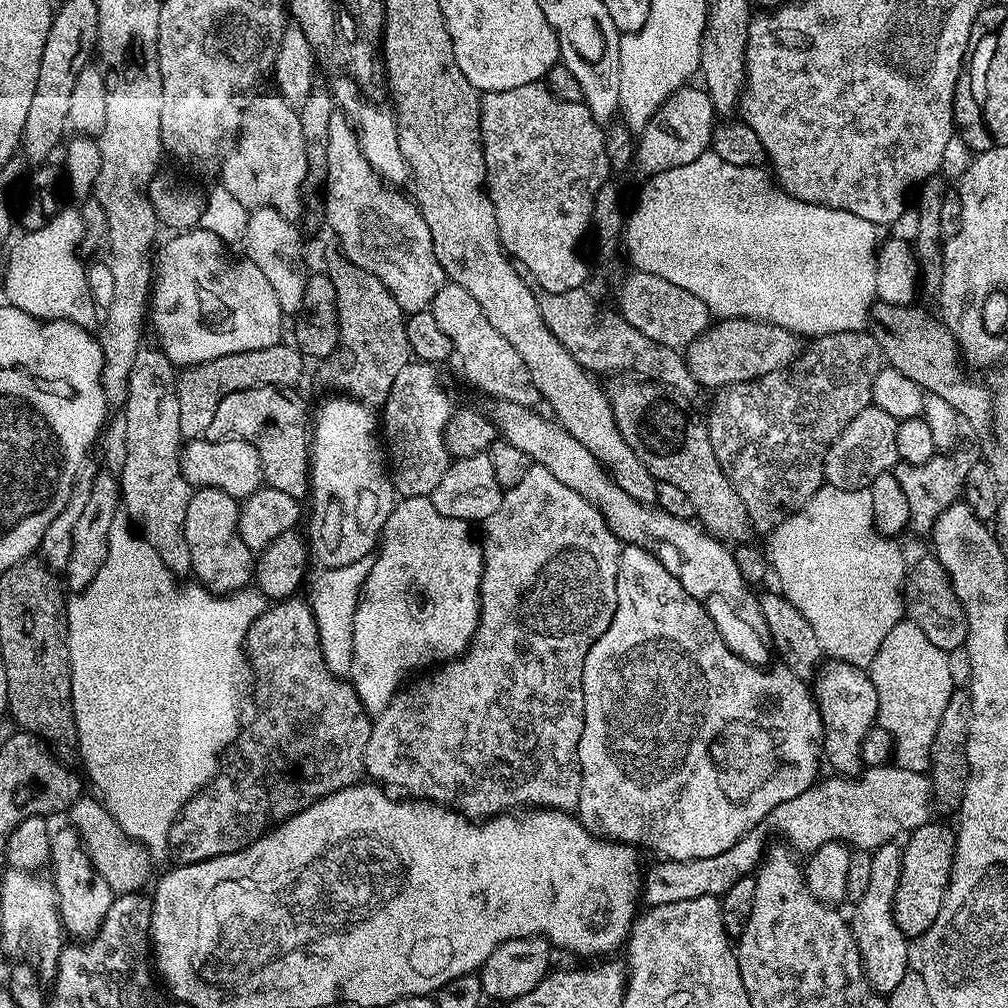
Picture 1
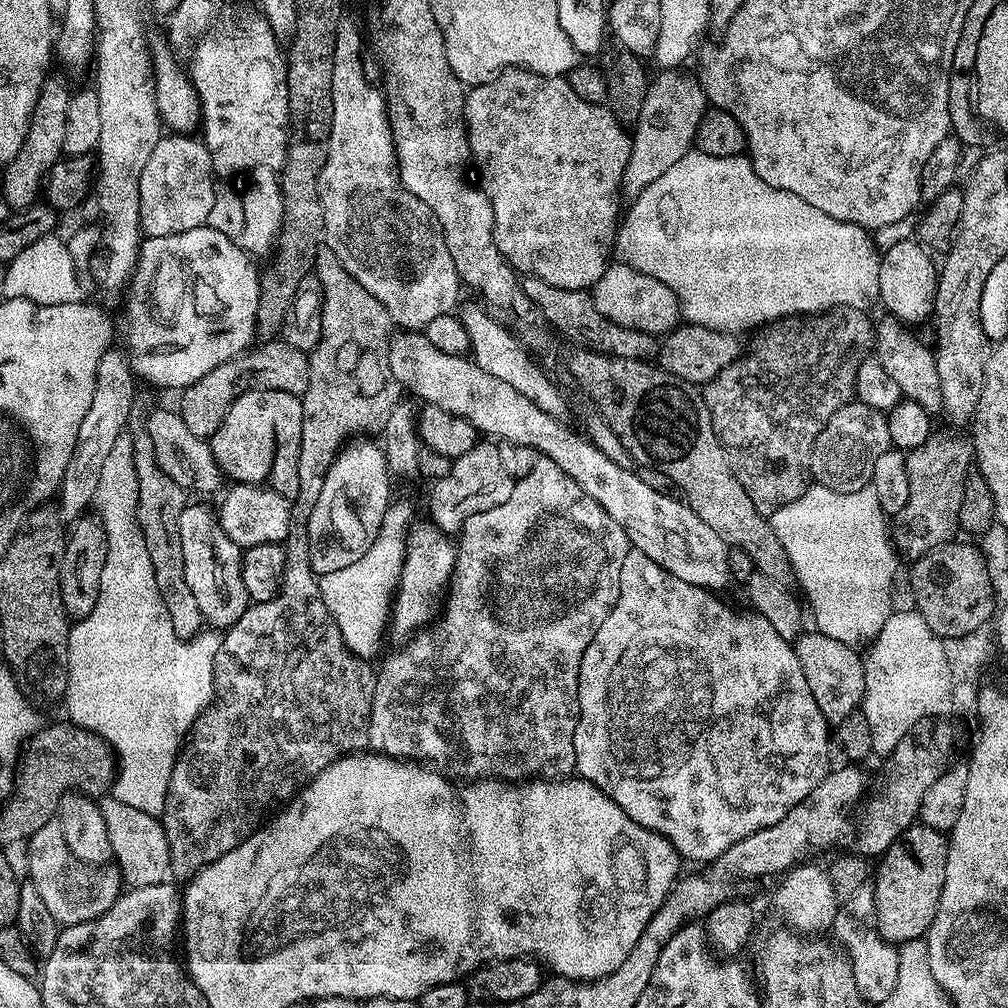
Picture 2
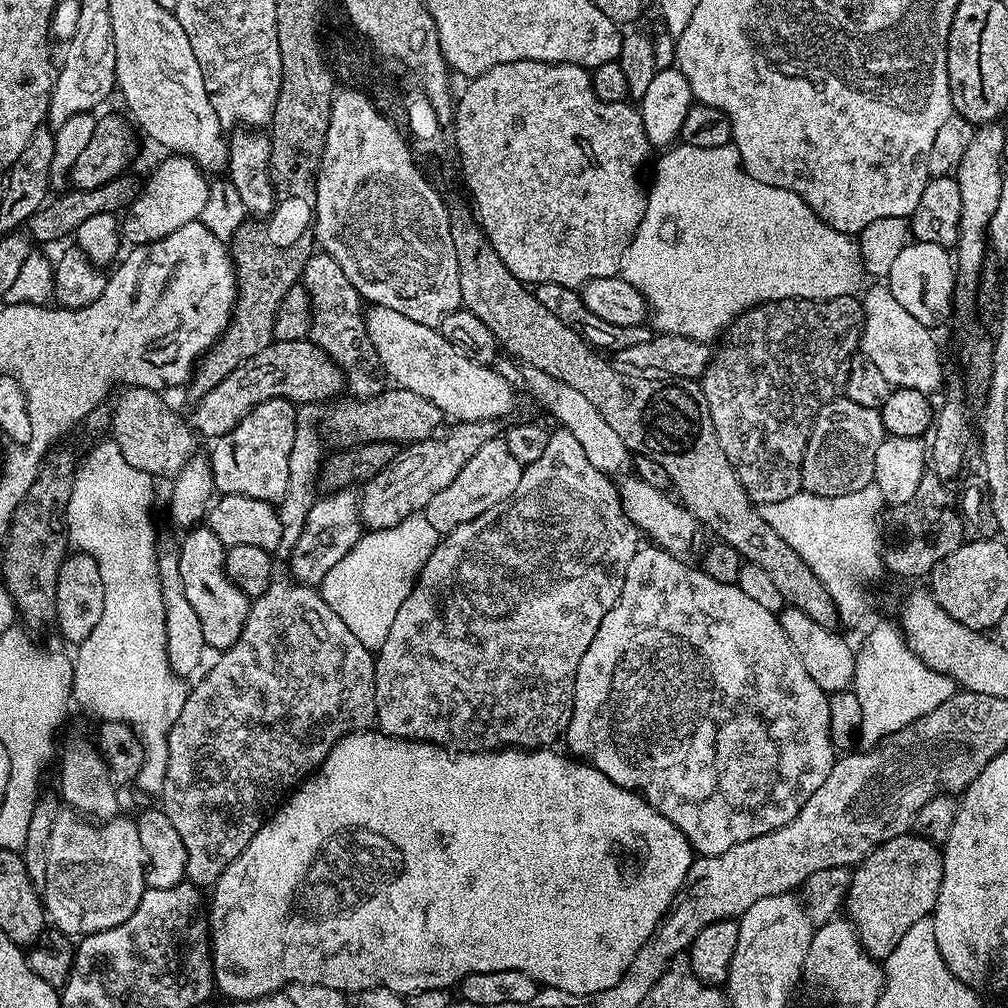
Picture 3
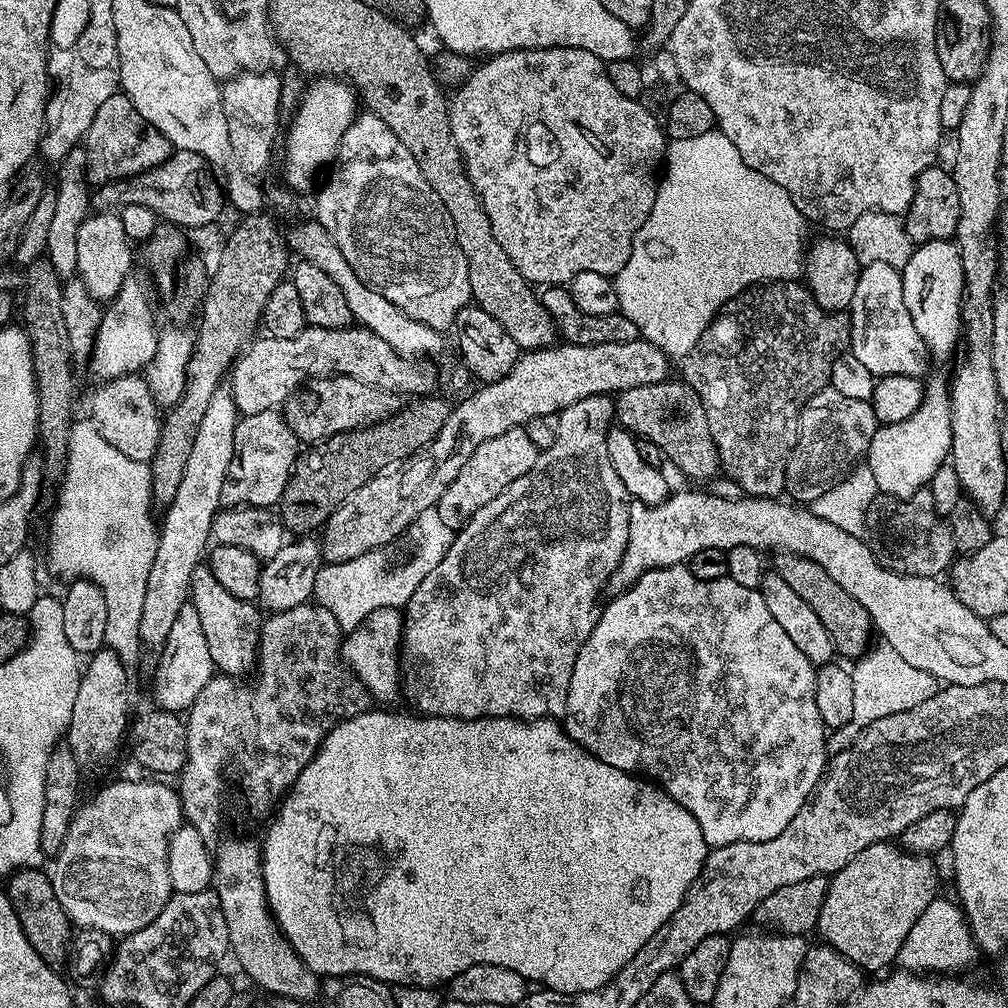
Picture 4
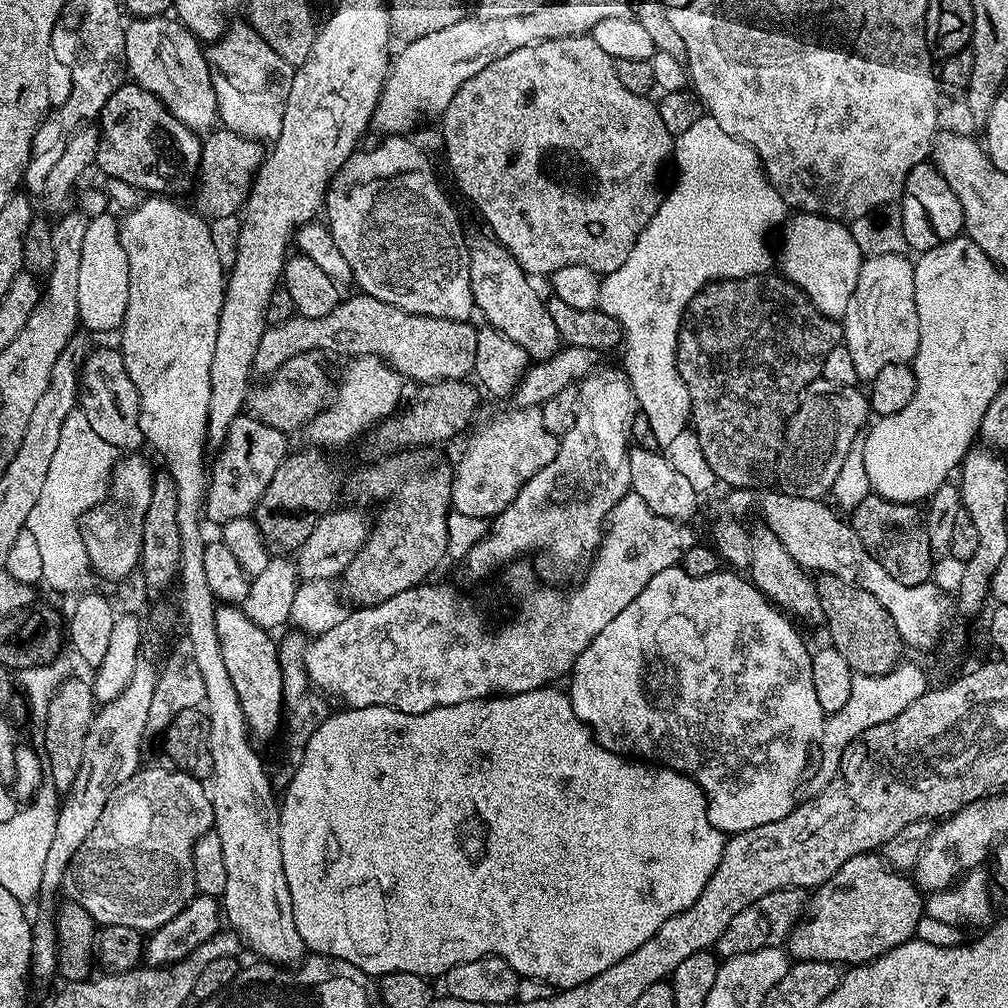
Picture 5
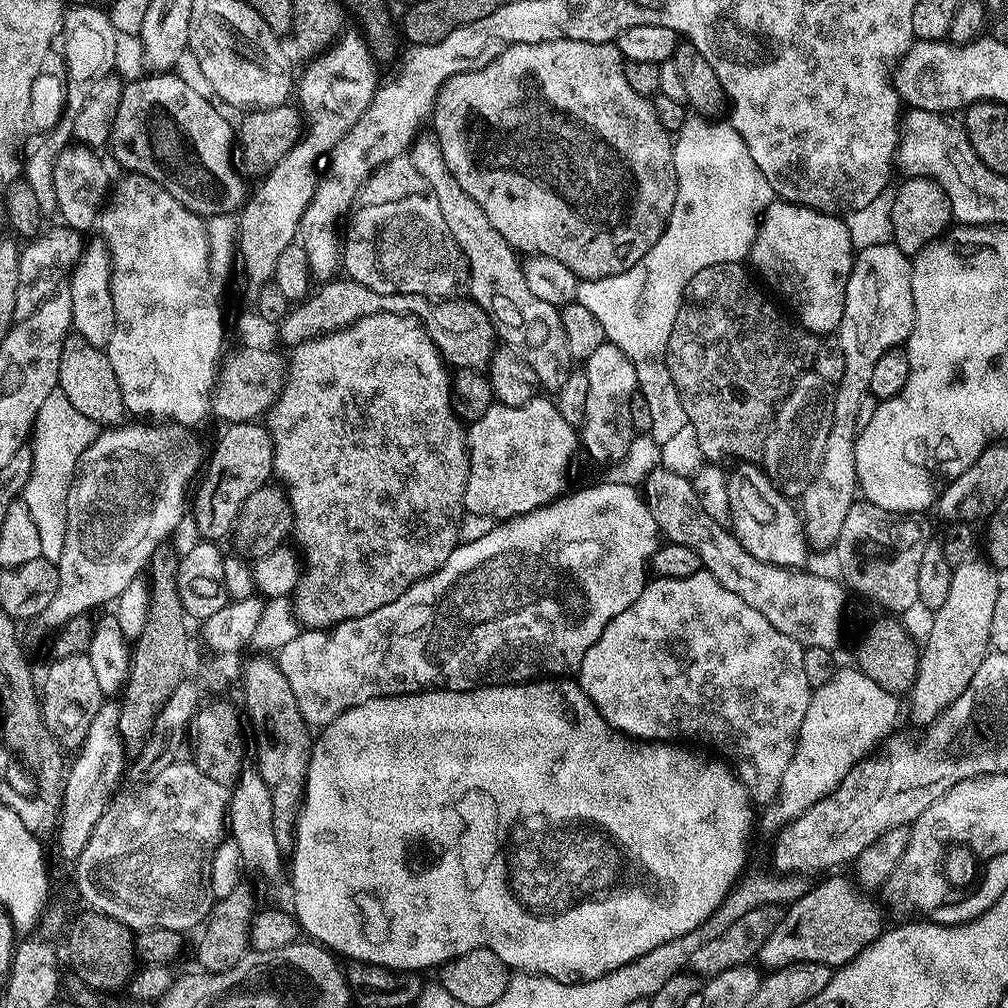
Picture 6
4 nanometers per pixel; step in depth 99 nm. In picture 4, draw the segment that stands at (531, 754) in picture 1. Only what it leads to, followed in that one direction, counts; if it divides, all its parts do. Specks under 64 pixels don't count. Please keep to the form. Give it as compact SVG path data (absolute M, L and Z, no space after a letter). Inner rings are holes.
M611 395L591 396L590 398L582 398L582 402L574 402L569 408L559 413L560 425L558 426L558 438L554 438L554 446L543 449L537 455L534 466L526 474L522 474L522 478L518 478L518 482L510 482L510 486L506 490L502 490L502 494L498 494L498 498L494 498L494 502L486 502L486 506L482 506L482 510L478 510L471 516L465 524L453 535L452 545L446 550L446 554L442 558L442 562L438 562L438 566L434 566L434 570L430 570L430 574L426 574L426 578L422 578L422 582L418 582L418 586L414 590L414 594L410 597L406 605L406 611L402 616L402 660L406 665L406 675L402 680L402 692L408 700L413 704L415 711L422 716L457 716L459 720L479 720L482 716L510 716L518 720L542 720L545 718L560 718L567 713L566 698L570 694L570 674L574 674L574 662L578 662L578 654L582 650L582 646L586 642L586 638L590 638L590 634L594 630L594 626L598 622L602 611L602 599L600 600L600 591L605 587L609 587L613 574L618 570L618 566L622 562L622 554L626 550L626 542L628 541L628 531L630 530L630 510L628 509L630 497L626 486L622 486L622 478L618 478L617 471L610 462L608 451L606 450L606 442L608 441L608 430L614 420L614 400Z

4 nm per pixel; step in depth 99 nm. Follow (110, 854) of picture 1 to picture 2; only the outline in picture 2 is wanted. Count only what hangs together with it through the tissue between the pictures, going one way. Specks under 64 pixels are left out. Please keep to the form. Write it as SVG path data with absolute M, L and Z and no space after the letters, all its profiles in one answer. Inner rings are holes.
M111 794L99 797L98 803L112 847L112 860L123 883L128 888L165 883L170 872L170 846L166 842L163 823L142 810L134 810L134 806L126 806L126 802L118 802Z

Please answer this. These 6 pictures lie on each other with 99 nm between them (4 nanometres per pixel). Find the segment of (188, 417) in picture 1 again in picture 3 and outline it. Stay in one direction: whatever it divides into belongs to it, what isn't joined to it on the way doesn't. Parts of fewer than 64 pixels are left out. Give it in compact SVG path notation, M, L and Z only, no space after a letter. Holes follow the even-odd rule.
M311 339L298 342L275 341L261 353L242 362L232 374L222 378L214 390L195 401L196 413L190 424L201 437L225 436L254 406L267 400L291 400L297 406L312 404L315 400L331 401L335 392L345 389L346 373L337 361L321 350Z

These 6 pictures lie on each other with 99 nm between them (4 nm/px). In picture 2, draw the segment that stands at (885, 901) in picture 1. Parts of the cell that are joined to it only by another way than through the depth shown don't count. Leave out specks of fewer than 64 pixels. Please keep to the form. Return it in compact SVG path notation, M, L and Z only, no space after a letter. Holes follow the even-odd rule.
M871 883L854 890L854 894L850 894L850 898L837 907L830 932L836 935L835 943L843 948L848 961L852 963L854 982L858 982L862 998L874 1006L886 1001L897 985L899 954L897 945L887 944L876 929L876 889Z

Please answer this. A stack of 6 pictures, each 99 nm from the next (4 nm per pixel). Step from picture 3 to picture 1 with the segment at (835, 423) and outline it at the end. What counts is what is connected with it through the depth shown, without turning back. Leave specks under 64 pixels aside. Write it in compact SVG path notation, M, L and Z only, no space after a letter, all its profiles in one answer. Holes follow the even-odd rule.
M876 405L862 410L862 414L852 419L828 447L824 456L825 483L838 490L868 489L879 474L895 469L900 460L897 454L898 424L899 421Z

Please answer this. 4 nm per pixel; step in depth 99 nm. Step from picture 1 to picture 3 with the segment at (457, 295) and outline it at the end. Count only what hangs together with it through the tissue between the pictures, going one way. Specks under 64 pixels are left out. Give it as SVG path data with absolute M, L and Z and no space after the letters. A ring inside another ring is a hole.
M527 367L524 372L527 388L540 398L543 406L558 420L556 422L561 427L574 434L578 442L582 442L582 450L585 451L586 458L590 458L590 462L599 472L616 478L629 471L630 453L626 442L618 438L618 434L607 425L602 414L598 413L598 410L578 390L537 368Z

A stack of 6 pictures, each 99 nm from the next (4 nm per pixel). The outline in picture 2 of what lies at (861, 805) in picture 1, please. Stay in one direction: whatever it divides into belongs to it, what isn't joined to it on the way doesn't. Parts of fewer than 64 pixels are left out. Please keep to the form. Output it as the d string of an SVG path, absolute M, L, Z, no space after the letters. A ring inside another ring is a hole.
M845 764L842 768L831 769L824 776L822 782L814 788L803 799L798 806L791 808L790 813L786 814L781 821L774 823L773 826L764 827L762 830L755 831L749 838L744 838L740 842L736 842L734 846L730 846L729 850L719 856L712 862L713 873L720 878L756 878L758 876L768 876L770 874L782 874L791 867L805 861L808 854L834 846L845 840L846 836L851 835L850 830L850 809L853 808L860 796L864 792L866 780L861 772L861 767L854 764Z

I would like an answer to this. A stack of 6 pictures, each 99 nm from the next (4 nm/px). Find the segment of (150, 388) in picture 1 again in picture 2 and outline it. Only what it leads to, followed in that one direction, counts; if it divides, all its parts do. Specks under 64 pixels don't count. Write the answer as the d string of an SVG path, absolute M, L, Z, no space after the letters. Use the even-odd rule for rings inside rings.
M140 430L140 433L132 436L132 453L134 470L138 474L136 520L140 523L146 554L150 554L150 566L154 566L154 582L166 606L166 614L170 614L170 622L174 622L174 634L191 638L205 627L206 621L186 582L186 565L182 562L182 534L178 534L178 518L182 518L182 510L189 503L190 496L185 488L178 486L178 482L174 482L174 478L170 478L170 474L158 466L154 442L150 442L147 431Z

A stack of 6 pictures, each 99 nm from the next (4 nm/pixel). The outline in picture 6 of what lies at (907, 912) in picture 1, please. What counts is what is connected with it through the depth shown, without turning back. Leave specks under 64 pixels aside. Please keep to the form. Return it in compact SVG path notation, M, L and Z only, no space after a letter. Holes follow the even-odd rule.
M832 874L821 879L824 880L821 884L816 884L813 888L811 885L804 895L787 905L778 926L774 926L774 934L770 934L766 946L762 946L760 951L758 960L765 969L788 968L792 964L826 964L835 970L842 964L850 963L858 953L866 950L880 937L882 925L879 906L868 897L871 895L855 879L847 880L840 875L844 874Z

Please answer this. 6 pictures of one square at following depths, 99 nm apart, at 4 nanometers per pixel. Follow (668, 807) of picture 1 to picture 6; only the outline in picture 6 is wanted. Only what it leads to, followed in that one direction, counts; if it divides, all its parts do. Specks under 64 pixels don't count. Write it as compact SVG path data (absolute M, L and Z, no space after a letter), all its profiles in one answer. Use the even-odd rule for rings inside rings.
M700 571L688 578L652 578L644 585L642 594L638 594L636 601L626 606L626 610L622 610L622 614L618 614L618 618L614 618L610 626L606 626L606 630L602 630L602 638L598 638L598 642L594 642L590 650L586 650L586 658L582 658L578 673L578 683L590 702L600 711L601 718L617 732L623 732L633 740L705 744L717 752L713 752L717 757L727 761L736 779L743 784L745 792L755 803L757 800L763 806L768 806L778 794L782 774L786 774L790 758L794 758L802 730L802 718L806 718L806 710L814 691L806 682L806 669L802 667L804 650L801 644L794 642L794 638L786 638L782 630L774 630L774 626L770 626L770 622L766 622L766 618L762 618L758 610L746 606L746 602L742 602L738 594L730 594L730 590L726 590L726 586L722 586L718 578L714 578L709 572Z

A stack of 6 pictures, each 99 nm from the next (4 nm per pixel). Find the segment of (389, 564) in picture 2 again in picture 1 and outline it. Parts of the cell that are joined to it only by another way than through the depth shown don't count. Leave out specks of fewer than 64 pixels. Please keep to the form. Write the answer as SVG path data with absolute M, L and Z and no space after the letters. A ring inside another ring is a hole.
M367 559L350 562L350 566L341 568L325 568L319 574L316 585L312 588L310 603L316 625L320 631L320 649L328 669L334 674L340 674L352 666L352 623L356 601L360 598L360 585L368 576L370 567Z

